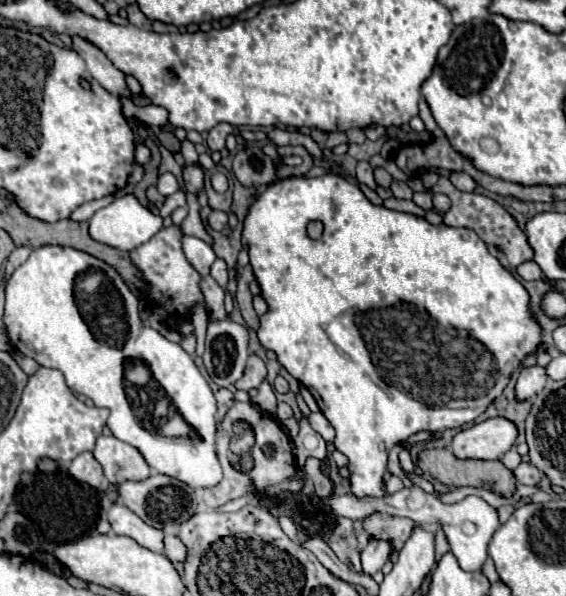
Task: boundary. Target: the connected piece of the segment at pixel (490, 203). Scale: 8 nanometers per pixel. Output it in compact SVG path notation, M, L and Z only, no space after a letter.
M441 176L439 182L435 186L429 188L429 192L443 192L451 198L451 208L449 212L443 214L443 222L447 226L457 226L457 228L471 228L477 232L477 236L487 244L487 246L495 246L497 250L501 250L501 256L507 260L509 268L517 268L521 262L531 260L533 258L533 250L529 250L525 232L521 228L517 228L515 220L505 212L503 206L499 206L495 200L475 194L475 192L461 192L457 190L447 176Z

